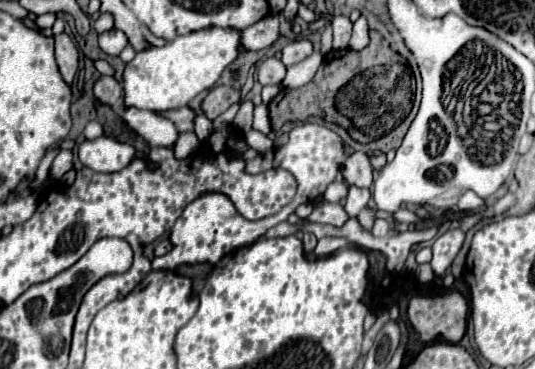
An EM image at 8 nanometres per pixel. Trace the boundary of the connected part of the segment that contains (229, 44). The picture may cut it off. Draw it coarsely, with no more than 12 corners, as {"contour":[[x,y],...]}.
{"contour":[[210,27],[138,51],[128,107],[168,111],[240,57],[242,31]]}

